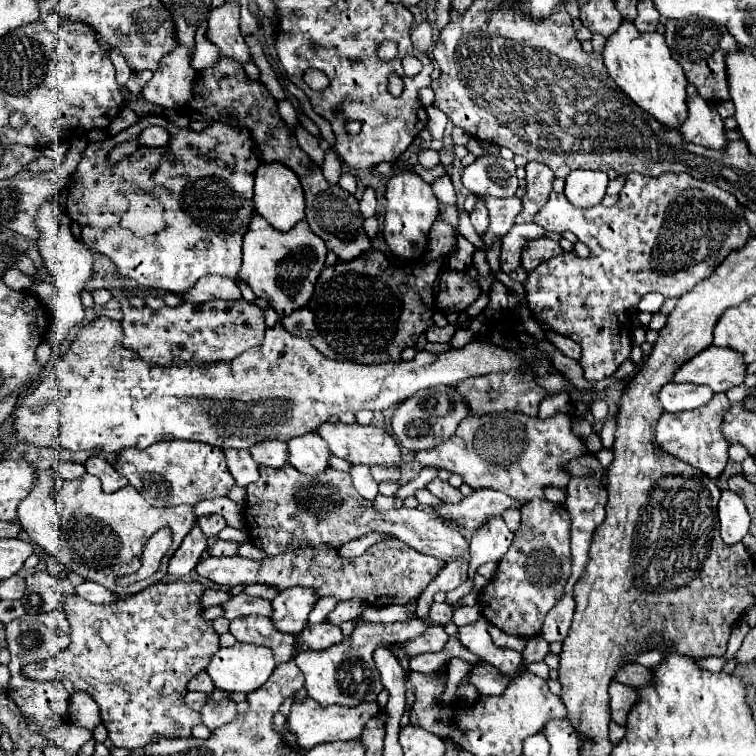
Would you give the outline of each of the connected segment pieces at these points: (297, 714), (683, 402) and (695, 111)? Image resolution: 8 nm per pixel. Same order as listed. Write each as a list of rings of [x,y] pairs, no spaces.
[[[306,698],[302,704],[294,704],[290,710],[290,728],[298,736],[298,744],[310,750],[324,742],[350,742],[358,740],[362,728],[368,720],[376,718],[380,712],[378,702],[362,702],[358,706],[320,706],[316,700]]]
[[[668,382],[662,386],[658,398],[664,412],[684,412],[704,406],[712,398],[712,390],[708,386],[692,386],[692,384],[674,384]]]
[[[690,96],[688,112],[690,112],[688,122],[680,126],[680,134],[684,136],[684,140],[692,144],[702,144],[720,152],[726,150],[730,140],[726,136],[726,128],[716,110],[716,104],[710,104],[700,96]]]

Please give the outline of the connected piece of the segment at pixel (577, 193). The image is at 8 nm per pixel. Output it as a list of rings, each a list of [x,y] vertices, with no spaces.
[[[576,170],[566,178],[564,196],[576,208],[590,208],[602,202],[608,186],[608,176],[596,170]]]

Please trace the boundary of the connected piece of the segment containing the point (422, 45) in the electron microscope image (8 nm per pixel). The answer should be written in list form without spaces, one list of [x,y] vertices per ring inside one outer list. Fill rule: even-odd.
[[[422,22],[412,30],[412,44],[416,50],[428,52],[428,48],[432,46],[432,26],[428,22]]]

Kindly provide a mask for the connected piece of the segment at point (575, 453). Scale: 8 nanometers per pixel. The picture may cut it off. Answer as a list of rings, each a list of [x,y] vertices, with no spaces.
[[[504,410],[464,418],[452,438],[434,448],[418,450],[414,458],[422,466],[448,470],[462,476],[464,484],[472,486],[474,490],[490,488],[512,498],[534,500],[546,498],[544,488],[548,486],[564,490],[572,478],[566,464],[584,454],[588,454],[588,448],[584,440],[572,432],[570,414],[558,412],[550,418],[540,418],[528,416],[520,410]]]

